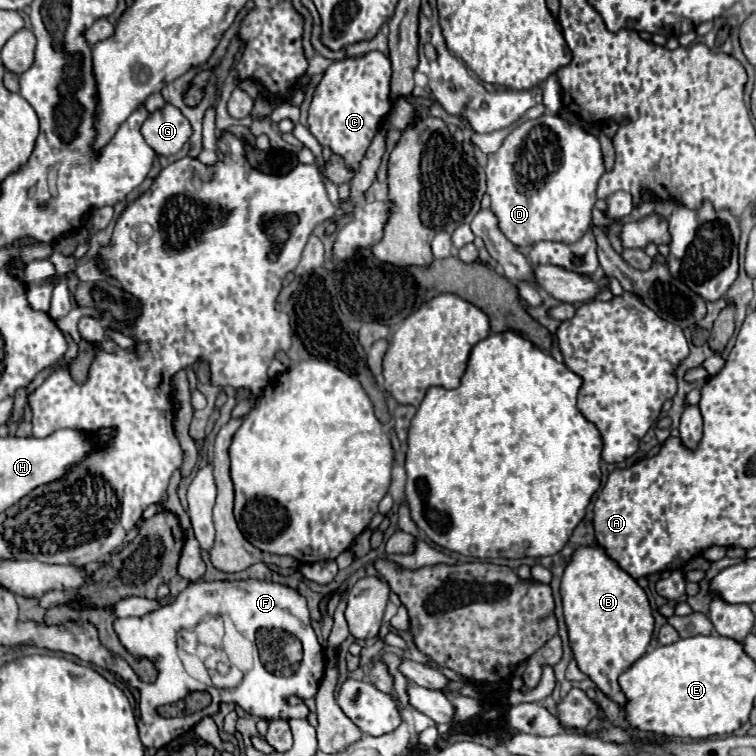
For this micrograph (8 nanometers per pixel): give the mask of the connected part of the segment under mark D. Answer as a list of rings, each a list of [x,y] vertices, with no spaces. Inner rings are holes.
[[[544,113],[538,119],[528,119],[522,125],[514,127],[504,139],[502,147],[496,153],[488,155],[486,193],[492,201],[490,209],[498,217],[498,227],[512,245],[526,247],[538,241],[576,243],[590,227],[592,209],[596,203],[596,187],[602,175],[604,165],[598,139],[586,133],[582,127],[560,119],[558,115]]]

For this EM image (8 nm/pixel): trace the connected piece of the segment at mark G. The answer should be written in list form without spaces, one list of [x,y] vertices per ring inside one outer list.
[[[166,105],[144,121],[142,135],[158,155],[170,157],[190,141],[192,127],[176,107]]]

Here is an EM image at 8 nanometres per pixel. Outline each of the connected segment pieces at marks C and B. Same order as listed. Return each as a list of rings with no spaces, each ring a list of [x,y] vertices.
[[[370,51],[358,59],[350,59],[346,57],[344,61],[332,63],[322,81],[316,85],[314,89],[314,97],[312,97],[312,105],[308,111],[308,131],[318,139],[318,143],[322,147],[330,147],[332,153],[340,155],[344,159],[346,165],[350,167],[358,167],[358,163],[362,161],[376,129],[380,127],[382,119],[386,119],[388,111],[390,111],[390,59],[380,53],[380,51]]]
[[[580,547],[564,571],[560,593],[570,649],[580,671],[624,709],[628,699],[618,685],[618,677],[646,653],[654,631],[654,617],[644,589],[602,547]]]

